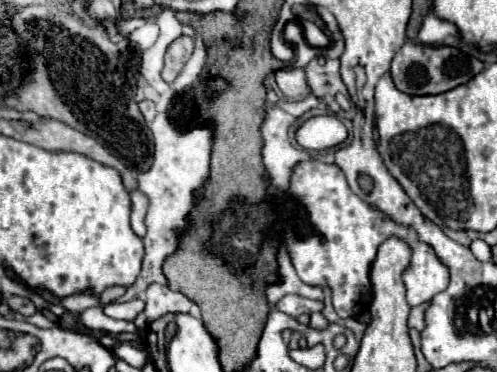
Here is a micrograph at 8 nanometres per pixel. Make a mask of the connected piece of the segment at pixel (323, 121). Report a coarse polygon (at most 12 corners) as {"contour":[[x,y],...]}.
{"contour":[[316,116],[296,130],[302,148],[334,148],[348,136],[336,116]]}

